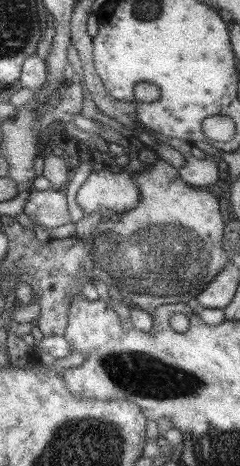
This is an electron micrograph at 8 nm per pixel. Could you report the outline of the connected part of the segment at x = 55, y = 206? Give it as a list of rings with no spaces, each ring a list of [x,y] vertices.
[[[32,190],[24,203],[23,214],[32,223],[38,223],[48,229],[71,222],[65,196],[48,190],[42,190],[42,192]]]

